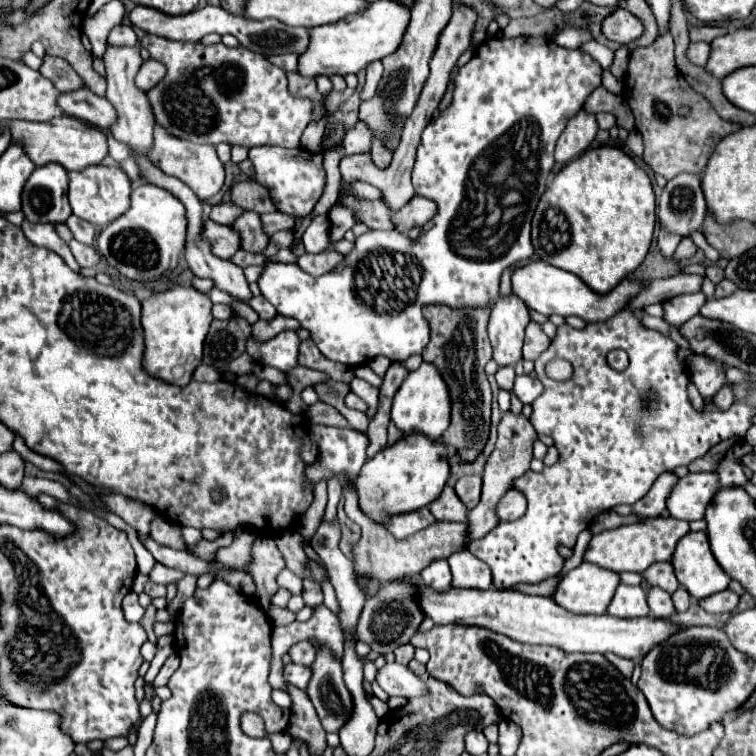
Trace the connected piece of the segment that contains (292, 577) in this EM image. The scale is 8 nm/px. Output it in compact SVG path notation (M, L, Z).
M285 568L283 572L279 572L277 584L279 584L279 588L289 590L291 594L301 594L301 592L303 592L303 578L299 578L297 574L293 574L293 572L287 570L287 568Z

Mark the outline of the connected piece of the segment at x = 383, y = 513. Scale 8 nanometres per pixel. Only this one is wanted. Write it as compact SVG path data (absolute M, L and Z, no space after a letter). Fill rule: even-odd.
M421 434L403 436L397 444L381 450L373 460L367 460L361 468L355 488L359 496L361 512L377 524L387 522L391 516L407 514L431 504L443 490L449 478L447 448L445 444L427 440Z

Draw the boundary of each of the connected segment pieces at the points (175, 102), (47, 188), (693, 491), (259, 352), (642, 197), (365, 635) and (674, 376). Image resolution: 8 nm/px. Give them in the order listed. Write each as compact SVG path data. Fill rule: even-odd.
M145 34L141 38L141 46L149 50L151 58L163 62L167 66L167 76L147 92L149 104L153 108L155 120L165 126L173 136L195 144L243 144L247 148L269 144L283 148L297 148L301 132L311 120L311 100L295 98L287 90L287 72L275 64L271 64L265 56L259 56L243 46L227 48L225 44L203 46L201 42L183 44L173 42L161 36Z
M59 164L35 168L21 194L21 212L31 222L63 224L71 216L67 202L67 170Z
M715 472L687 474L671 490L667 498L667 510L679 520L701 520L719 488L719 476Z
M283 330L275 338L261 342L253 334L247 340L247 354L263 366L273 366L281 372L291 372L297 364L297 352L299 352L301 338L295 330Z
M603 144L583 152L551 178L533 216L531 242L543 262L577 274L591 290L605 294L643 262L651 246L655 222L655 194L647 172L621 148Z
M405 578L401 582L385 584L375 596L369 596L359 616L357 636L359 640L367 642L371 650L385 654L385 652L393 652L401 644L407 644L411 636L417 632L417 626L421 624L421 620L423 620L423 612L415 604L415 584Z
M621 310L621 312L619 312L617 316L613 316L611 320L587 324L583 330L577 330L577 328L573 328L573 326L569 326L569 324L563 324L563 326L557 328L557 336L551 340L551 346L535 360L535 372L537 372L537 378L543 382L545 392L531 404L533 412L531 412L531 418L529 418L529 420L531 420L531 424L535 426L535 430L537 430L539 434L549 434L549 436L555 440L555 446L557 446L557 450L559 450L559 462L557 462L555 466L547 466L543 472L525 472L521 478L517 478L517 480L515 480L515 488L521 490L521 492L527 496L527 502L529 502L527 512L525 512L519 520L515 520L515 522L501 522L501 524L497 524L491 532L487 532L487 536L483 536L483 538L479 538L479 540L471 540L471 544L467 546L467 550L471 550L479 560L483 560L483 562L491 568L491 572L493 572L493 586L495 586L495 588L507 590L507 588L513 588L513 586L517 586L517 584L537 584L537 582L543 582L543 580L555 576L555 574L563 568L563 562L565 562L565 560L557 554L557 544L565 544L567 548L573 548L573 546L575 546L575 540L577 540L577 536L579 536L579 532L585 530L585 528L593 522L595 516L599 516L601 512L611 510L611 508L617 506L617 504L635 504L637 500L641 500L641 498L649 492L651 484L657 480L659 474L663 474L663 472L667 472L667 470L675 470L677 466L687 466L687 464L693 462L695 458L701 458L711 446L719 444L721 440L727 440L727 438L731 438L731 436L743 438L745 430L751 426L749 420L751 420L751 416L755 414L755 410L751 410L747 404L741 404L741 402L739 402L739 404L733 404L727 412L723 412L723 410L717 410L711 400L707 400L707 402L705 402L705 410L703 410L703 412L695 412L693 406L691 406L689 400L687 400L689 372L687 372L685 366L681 366L681 364L677 362L677 358L675 358L675 348L677 348L677 344L675 344L671 338L667 338L667 336L655 332L655 330L643 328L641 322L639 322L639 318L637 318L633 312L627 312L627 310ZM615 348L621 348L621 350L625 350L625 352L629 354L629 368L623 370L623 372L617 372L617 370L613 370L613 368L607 364L607 354L609 354L611 350L615 350ZM555 358L563 358L563 360L569 360L569 362L571 362L571 366L573 366L573 376L571 376L569 380L565 380L565 382L555 382L555 380L551 380L551 378L545 374L547 362L551 362L551 360L555 360Z

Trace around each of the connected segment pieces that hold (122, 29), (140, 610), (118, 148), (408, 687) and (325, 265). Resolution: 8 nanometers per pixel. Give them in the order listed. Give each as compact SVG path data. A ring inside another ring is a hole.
M119 24L109 32L107 38L109 44L117 44L117 46L135 46L137 44L137 36L133 32L133 26L129 24Z
M129 592L122 601L124 617L128 622L137 623L143 617L145 609L139 604L138 594Z
M109 136L109 138L107 138L107 144L109 144L109 156L111 156L113 160L121 162L121 160L125 160L125 158L131 156L131 150L129 150L123 142L117 142L117 140L113 140L113 138Z
M397 662L385 664L377 674L377 682L389 696L415 698L427 694L427 684L423 684L423 680L419 680L409 666Z
M333 248L323 250L319 254L303 254L297 258L297 264L311 276L323 276L327 272L331 272L337 264L341 264L343 254L335 252Z

